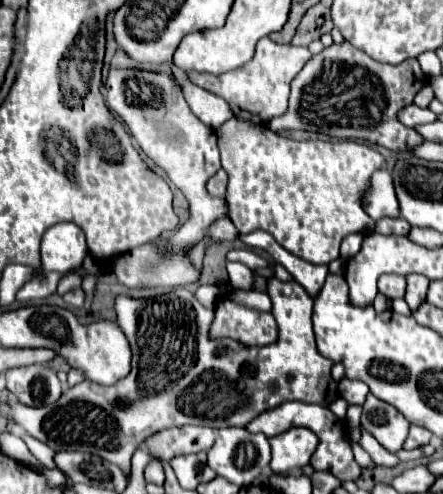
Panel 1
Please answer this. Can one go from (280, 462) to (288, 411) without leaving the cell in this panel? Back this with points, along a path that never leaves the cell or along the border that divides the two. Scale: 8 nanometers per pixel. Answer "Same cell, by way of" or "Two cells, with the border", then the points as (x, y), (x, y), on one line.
Two cells, with the border (269, 439), (287, 432), (291, 428), (308, 428), (318, 438), (317, 449), (313, 452), (310, 464)

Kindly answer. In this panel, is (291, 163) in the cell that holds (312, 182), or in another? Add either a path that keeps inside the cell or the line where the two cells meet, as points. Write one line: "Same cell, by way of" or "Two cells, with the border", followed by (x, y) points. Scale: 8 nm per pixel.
Same cell, by way of (301, 167)

